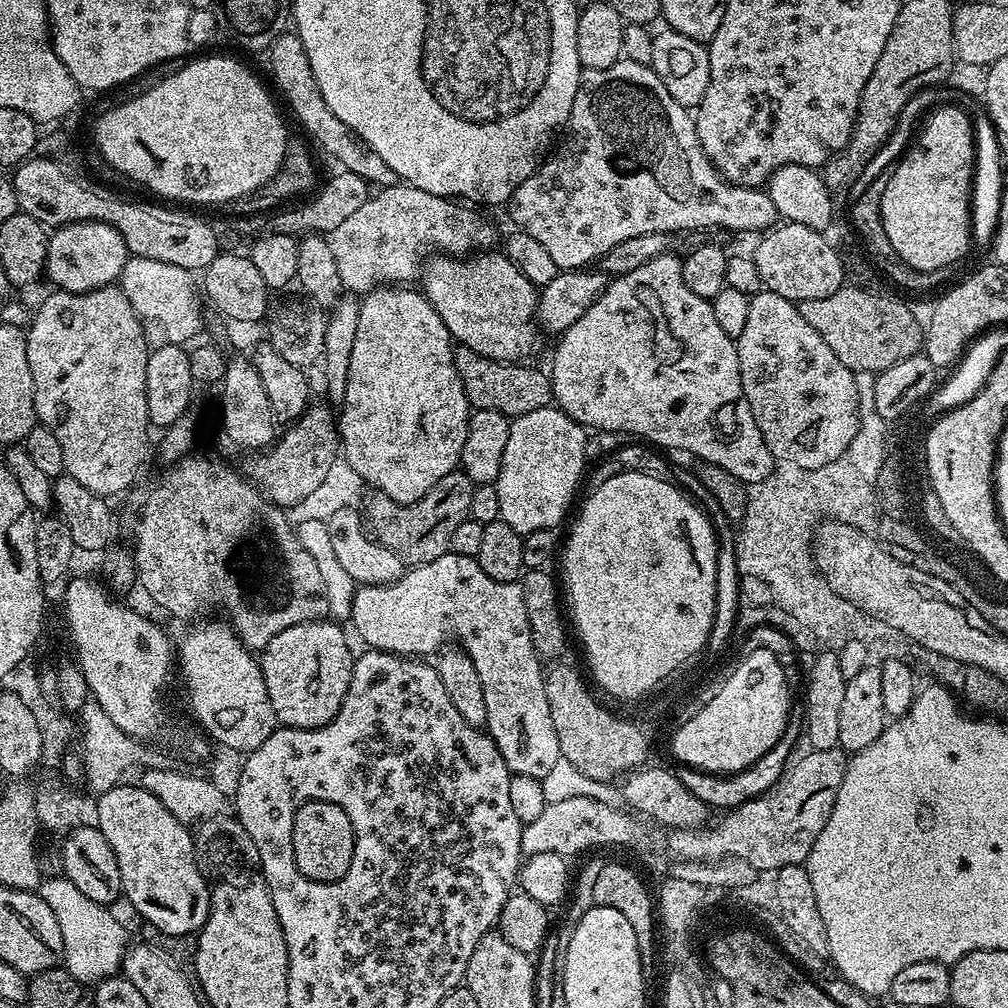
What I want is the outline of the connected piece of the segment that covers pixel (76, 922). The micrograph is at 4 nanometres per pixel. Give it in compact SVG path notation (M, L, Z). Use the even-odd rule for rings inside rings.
M66 878L59 879L46 881L38 888L38 892L58 920L64 947L63 967L74 974L74 978L82 986L94 986L99 980L105 980L121 971L124 954L130 947L128 932L120 925L120 920L112 913L111 907L86 898L86 894L82 894L82 890L74 886L74 882Z

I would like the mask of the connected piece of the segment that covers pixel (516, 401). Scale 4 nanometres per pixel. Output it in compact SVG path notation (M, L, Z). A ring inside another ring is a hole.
M460 346L454 351L454 366L458 370L458 378L462 378L462 390L473 409L498 410L498 414L515 418L522 414L530 414L530 410L542 410L553 403L551 375L545 369L543 372L540 368L531 368L528 362L509 362L486 358L482 354L478 354L478 350Z

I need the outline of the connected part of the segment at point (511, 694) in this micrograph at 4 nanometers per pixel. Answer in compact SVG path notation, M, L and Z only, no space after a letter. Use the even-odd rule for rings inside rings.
M454 551L447 552L442 558L434 558L434 562L426 562L409 567L403 576L399 576L393 584L366 584L357 587L352 599L351 627L356 627L356 632L365 640L367 647L379 652L396 652L400 656L411 656L413 658L428 658L440 651L446 641L451 638L460 647L470 654L474 666L478 669L478 678L482 678L482 694L486 694L486 718L488 719L486 731L492 737L492 741L498 746L502 758L508 764L508 769L513 774L530 775L531 778L543 780L554 764L561 757L558 746L558 734L554 734L554 721L550 718L550 702L546 702L546 686L544 685L545 673L540 672L541 657L536 655L536 647L530 634L530 618L526 614L526 602L524 601L524 590L519 583L494 582L486 570L482 570L480 563L470 556L460 556Z

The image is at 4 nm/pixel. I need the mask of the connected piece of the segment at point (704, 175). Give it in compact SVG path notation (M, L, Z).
M622 58L614 62L614 66L606 66L606 70L583 69L578 82L578 94L574 94L574 106L570 110L570 118L563 136L559 141L560 149L558 149L558 144L555 151L541 163L536 171L530 174L530 178L526 178L526 182L522 182L518 190L514 190L512 199L506 205L506 211L512 215L512 220L516 223L515 227L519 231L530 234L530 238L535 238L550 253L550 258L554 258L554 262L561 270L587 269L595 265L600 257L606 255L614 246L619 246L620 243L636 237L637 234L654 234L655 232L675 234L675 232L684 232L687 228L729 228L732 232L760 234L777 223L776 207L772 199L768 197L767 191L729 184L721 177L720 171L708 159L706 150L702 150L702 142L698 142L698 130L693 113L683 108L678 102L674 102L674 98L670 98L670 90L662 86L662 78L658 78L656 71L649 65Z

